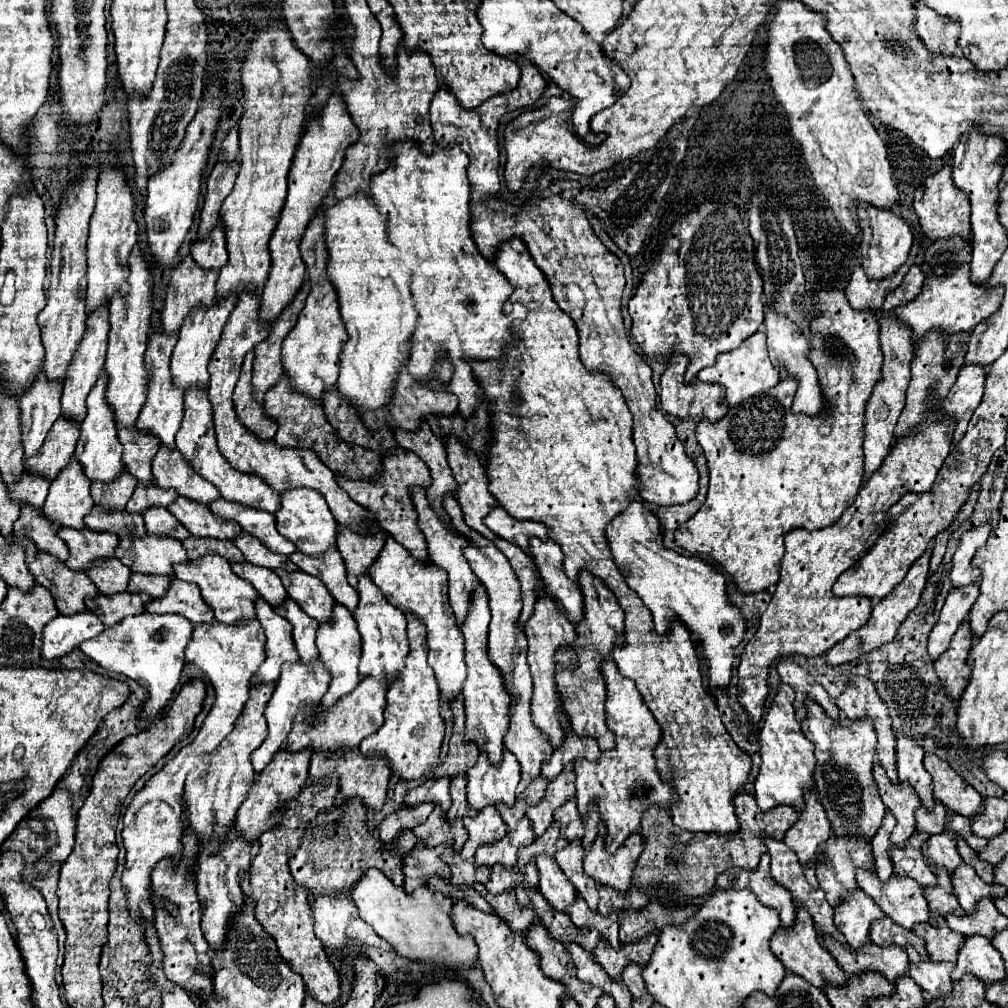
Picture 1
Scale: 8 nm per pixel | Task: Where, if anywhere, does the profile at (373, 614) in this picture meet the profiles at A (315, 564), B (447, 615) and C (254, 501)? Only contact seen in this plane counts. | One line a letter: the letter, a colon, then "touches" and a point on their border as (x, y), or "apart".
A: touches (358, 600)
B: touches (385, 596)
C: apart

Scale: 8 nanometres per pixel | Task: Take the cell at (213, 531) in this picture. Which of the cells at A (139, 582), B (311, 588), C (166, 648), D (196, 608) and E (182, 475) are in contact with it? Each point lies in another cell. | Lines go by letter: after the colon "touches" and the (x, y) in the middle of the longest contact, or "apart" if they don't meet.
A: apart
B: apart
C: apart
D: apart
E: touches (193, 501)

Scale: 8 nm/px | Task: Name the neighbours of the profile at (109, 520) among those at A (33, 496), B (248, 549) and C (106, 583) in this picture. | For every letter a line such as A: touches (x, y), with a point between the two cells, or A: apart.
A: apart
B: apart
C: apart

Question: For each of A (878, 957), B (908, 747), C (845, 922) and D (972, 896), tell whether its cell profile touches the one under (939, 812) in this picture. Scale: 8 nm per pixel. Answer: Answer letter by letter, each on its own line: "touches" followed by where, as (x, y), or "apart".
A: apart
B: touches (928, 809)
C: apart
D: apart

